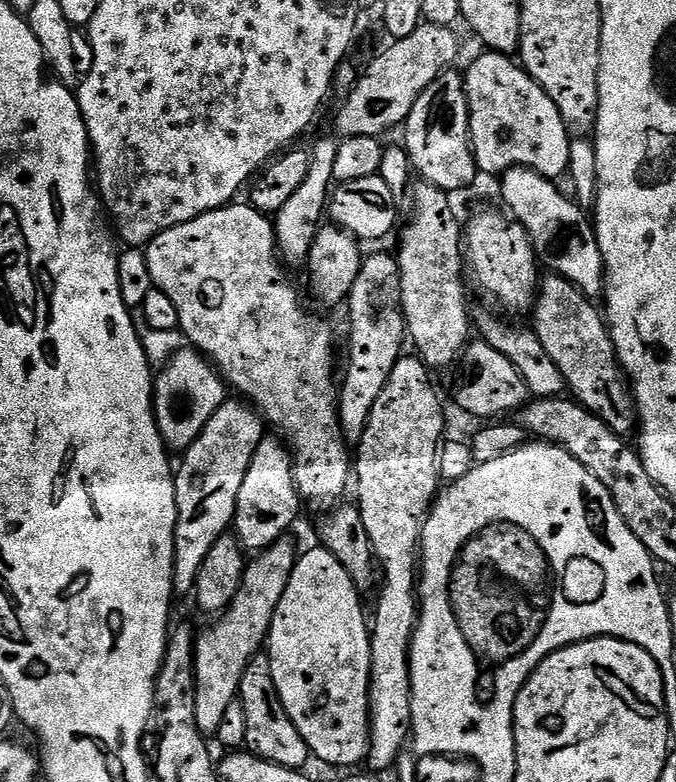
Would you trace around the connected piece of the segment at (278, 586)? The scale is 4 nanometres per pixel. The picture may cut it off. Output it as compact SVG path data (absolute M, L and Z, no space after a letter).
M281 538L253 556L256 557L247 561L242 586L234 602L205 632L201 631L196 637L194 714L198 718L198 730L205 734L216 733L230 702L240 695L240 683L246 666L265 647L278 602L282 602L282 594L298 559L298 548L288 538Z

